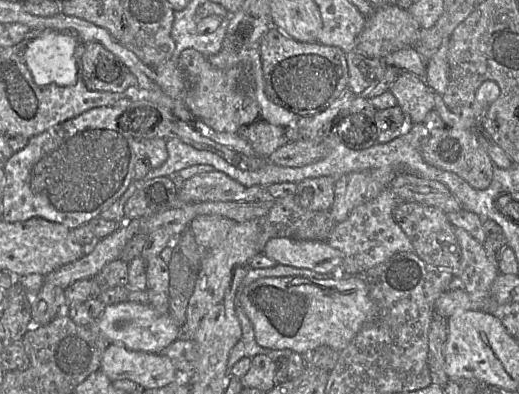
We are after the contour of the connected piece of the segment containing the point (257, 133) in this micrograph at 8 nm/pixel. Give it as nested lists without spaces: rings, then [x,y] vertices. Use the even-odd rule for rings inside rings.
[[[258,119],[241,128],[238,134],[249,142],[256,156],[266,159],[294,138],[294,129],[275,126]]]

